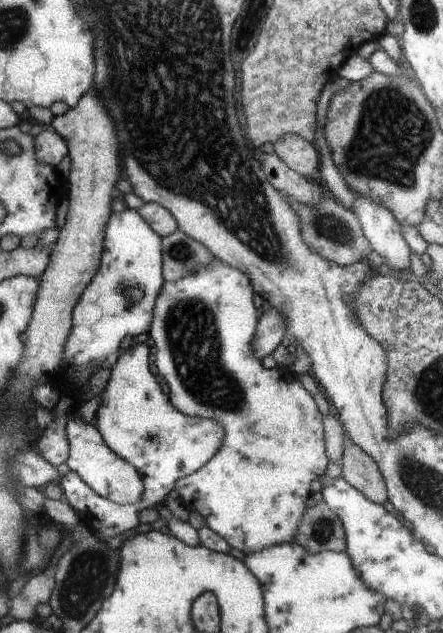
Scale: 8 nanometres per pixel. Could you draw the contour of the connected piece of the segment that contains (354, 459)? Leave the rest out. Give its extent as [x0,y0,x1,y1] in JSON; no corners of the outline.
[341,432,388,504]

